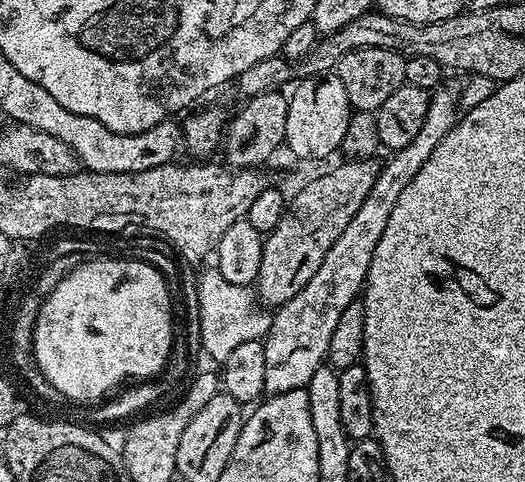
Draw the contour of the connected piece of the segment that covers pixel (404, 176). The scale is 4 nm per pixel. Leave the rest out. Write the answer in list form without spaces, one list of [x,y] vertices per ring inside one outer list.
[[[445,85],[438,86],[430,94],[427,105],[427,117],[423,117],[423,129],[403,149],[392,152],[381,164],[381,171],[375,177],[375,183],[363,205],[351,218],[338,240],[327,250],[323,263],[316,270],[311,281],[295,296],[282,302],[272,316],[269,332],[265,334],[265,356],[267,357],[267,375],[265,390],[269,395],[287,393],[289,390],[306,388],[315,371],[326,362],[331,345],[331,333],[335,333],[335,325],[347,305],[351,305],[362,294],[367,277],[367,269],[371,265],[371,257],[375,253],[375,245],[379,245],[379,237],[383,237],[383,229],[387,229],[387,217],[391,217],[391,209],[395,209],[395,201],[399,201],[403,189],[415,181],[415,173],[423,169],[427,157],[435,153],[439,141],[451,133],[459,118],[458,92],[448,91]]]

